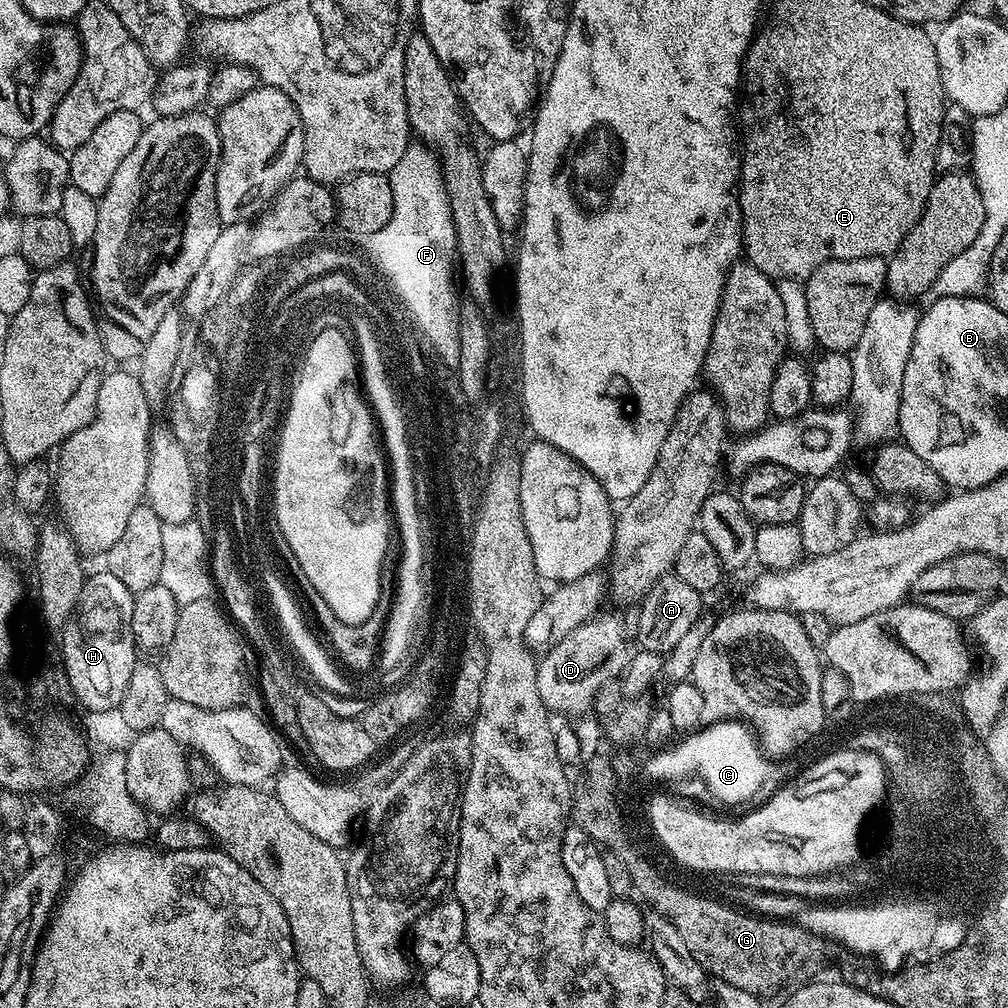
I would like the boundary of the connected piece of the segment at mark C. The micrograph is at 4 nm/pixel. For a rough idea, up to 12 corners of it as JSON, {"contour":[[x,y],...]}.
{"contour":[[717,721],[661,749],[649,779],[730,806],[784,770],[751,729]]}

